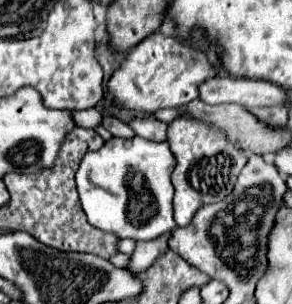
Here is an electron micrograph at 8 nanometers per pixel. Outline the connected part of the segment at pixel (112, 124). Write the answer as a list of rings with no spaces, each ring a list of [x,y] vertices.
[[[102,117],[102,127],[108,129],[114,137],[124,137],[124,139],[134,137],[134,131],[124,121],[120,121],[116,117]]]

